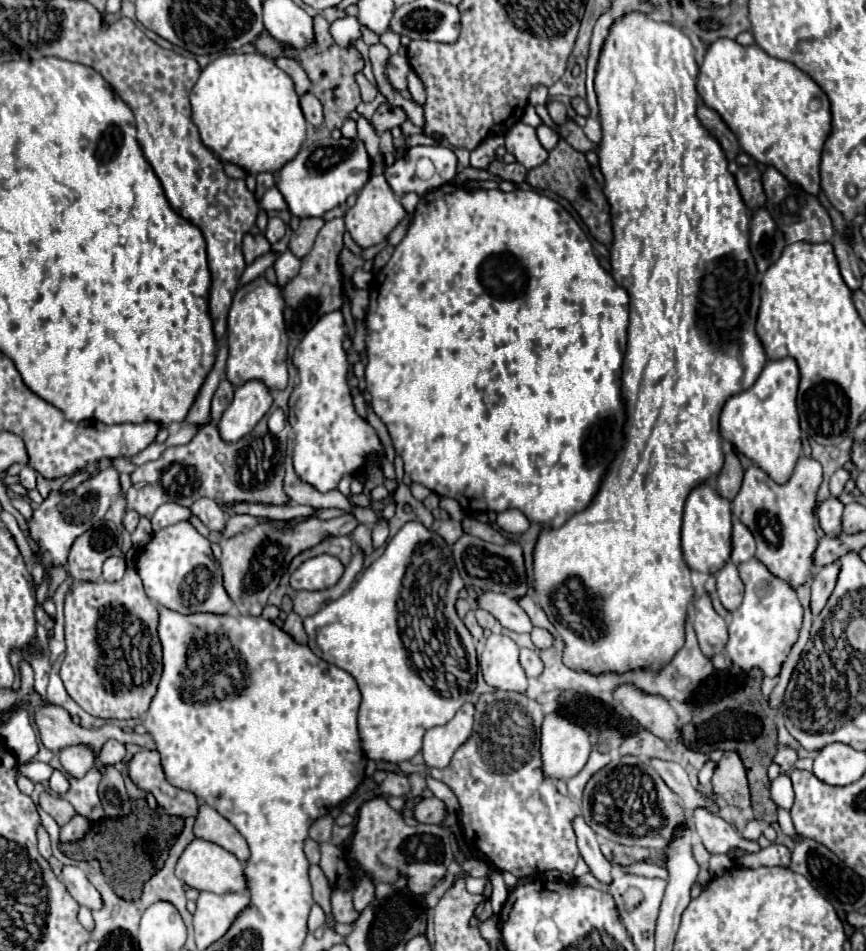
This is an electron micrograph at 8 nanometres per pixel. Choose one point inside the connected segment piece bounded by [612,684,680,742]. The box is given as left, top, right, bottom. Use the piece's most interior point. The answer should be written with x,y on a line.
652,711

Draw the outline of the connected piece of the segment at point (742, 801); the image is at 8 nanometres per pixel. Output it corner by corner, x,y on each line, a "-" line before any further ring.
724,752
724,756
716,762
714,776
712,776
712,790
720,798
724,798
728,806
734,806
740,810
750,806
746,770
736,752

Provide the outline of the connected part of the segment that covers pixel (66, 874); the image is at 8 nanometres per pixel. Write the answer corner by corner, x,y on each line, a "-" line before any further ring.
64,866
62,868
62,876
60,880
64,882
64,886
68,888
68,892
72,894
72,898
90,908
90,910
96,910
102,906
102,900
100,900
100,894
96,892
96,888
88,882
88,878
84,876
84,872
78,868
78,866

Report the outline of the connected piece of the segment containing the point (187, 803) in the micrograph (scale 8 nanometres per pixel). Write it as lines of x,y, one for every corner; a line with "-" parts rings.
142,748
136,752
128,762
128,776
138,788
150,792
166,814
180,818
196,816
198,798
192,792
172,786
164,778
164,772
160,768
160,754
156,750

